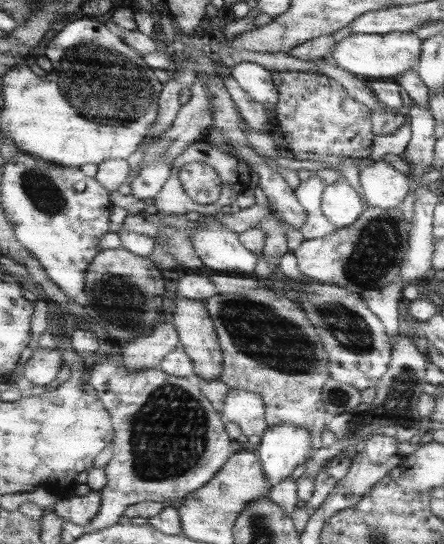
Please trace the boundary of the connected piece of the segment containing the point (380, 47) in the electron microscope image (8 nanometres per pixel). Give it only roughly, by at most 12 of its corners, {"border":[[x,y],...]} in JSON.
{"border":[[412,32],[350,33],[328,60],[359,79],[415,69]]}

